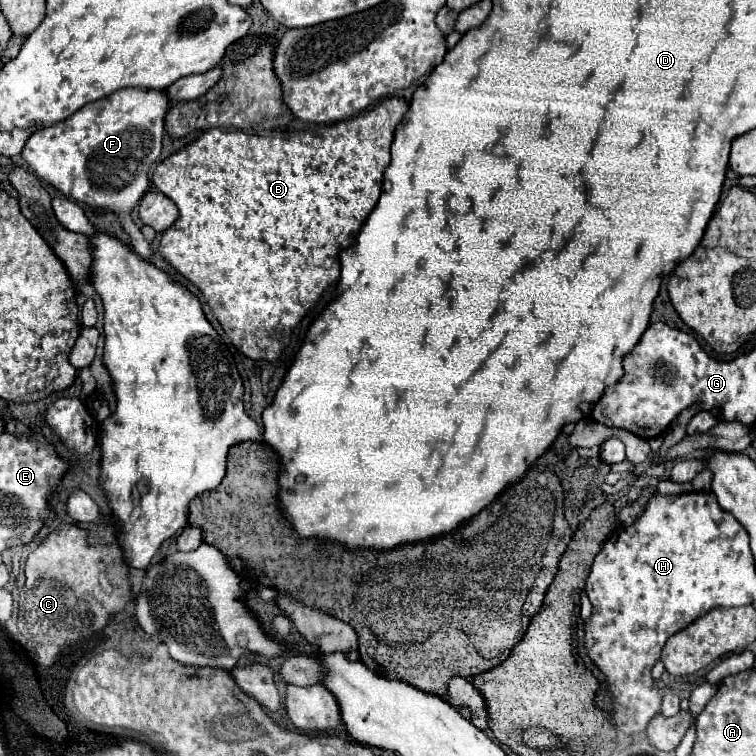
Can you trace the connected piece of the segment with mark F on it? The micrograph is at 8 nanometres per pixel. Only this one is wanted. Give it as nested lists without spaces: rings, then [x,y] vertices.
[[[123,88],[123,92],[115,92],[107,100],[87,104],[55,126],[33,132],[21,156],[41,180],[55,186],[69,200],[113,212],[125,234],[131,236],[135,252],[149,260],[151,246],[131,220],[131,210],[149,188],[147,172],[161,154],[167,108],[169,98],[165,92]]]

